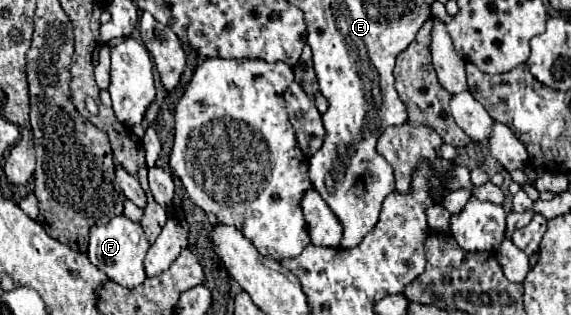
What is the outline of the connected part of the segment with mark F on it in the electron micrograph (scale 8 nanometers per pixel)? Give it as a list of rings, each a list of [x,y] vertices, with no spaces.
[[[125,215],[113,217],[107,225],[95,225],[89,233],[89,245],[87,245],[87,255],[89,261],[97,265],[111,281],[123,285],[123,287],[135,287],[137,283],[145,281],[145,269],[143,269],[143,259],[149,249],[149,241],[145,237],[143,227],[137,221],[131,221]]]

